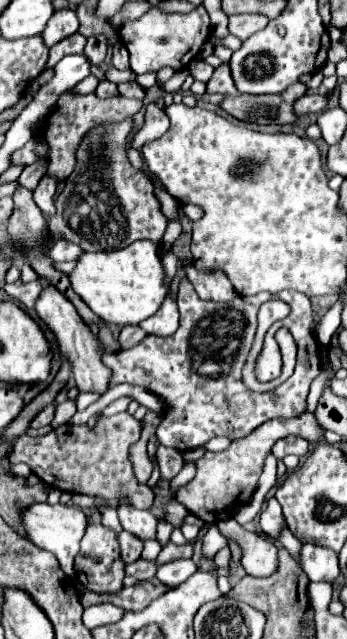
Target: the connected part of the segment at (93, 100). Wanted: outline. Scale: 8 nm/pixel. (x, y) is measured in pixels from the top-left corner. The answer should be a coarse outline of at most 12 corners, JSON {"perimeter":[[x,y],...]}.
{"perimeter":[[62,94],[40,132],[48,174],[68,178],[100,124],[134,116],[142,100]]}

